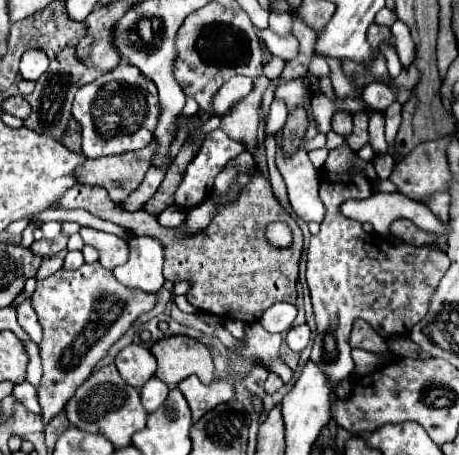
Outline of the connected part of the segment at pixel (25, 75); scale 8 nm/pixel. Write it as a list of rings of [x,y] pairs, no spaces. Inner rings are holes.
[[[30,49],[22,55],[20,61],[20,75],[26,81],[38,81],[42,73],[48,69],[48,57],[40,49]]]

